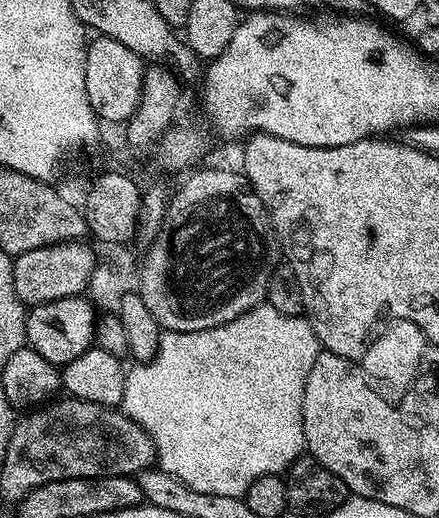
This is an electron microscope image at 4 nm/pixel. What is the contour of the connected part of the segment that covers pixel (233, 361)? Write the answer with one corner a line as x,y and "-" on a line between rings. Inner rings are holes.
266,302
259,304
256,308
251,308
246,314
239,316
237,320
231,320
225,324
219,324
213,328
206,330
194,330
193,332
169,332
167,330
161,331
160,341
158,342
158,354
154,354
152,360
146,360
135,365
136,369
129,371
124,378
124,402
122,411
124,415
129,416
134,422
138,422
138,426
142,426
142,430
146,430
146,434
150,434
150,438
156,447
156,458
158,461
158,468
169,475
179,477
179,480
185,486
200,491
202,494
212,495
230,495
236,497
243,497
246,490
250,490
250,482
258,482
258,478
263,476
279,476
287,473
290,465
292,465
289,456
282,456
282,442
278,438
266,438
266,436
277,436
277,432
266,432
266,420
260,420
260,404
254,404
254,380
252,378
242,378
242,374
246,374
246,352
252,352
254,348
260,348
256,356
272,356
272,360
284,360
282,354
288,354
288,346
290,346
290,354
294,348
302,348
306,350
306,342
310,340
310,346
316,340
316,335
312,329
312,325
308,323
303,315
287,316
278,310
274,310
274,306
270,306

